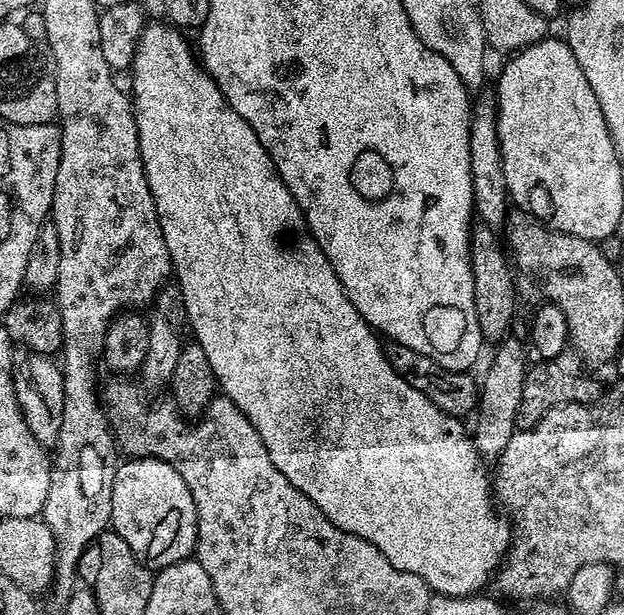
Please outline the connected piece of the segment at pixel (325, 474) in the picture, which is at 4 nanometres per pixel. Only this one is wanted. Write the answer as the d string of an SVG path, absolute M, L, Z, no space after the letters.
M150 22L137 42L131 68L133 116L137 118L139 153L143 157L147 185L155 201L159 225L163 229L163 241L167 241L167 253L175 279L177 275L175 283L181 293L183 315L189 318L192 338L203 349L203 353L207 353L207 361L211 361L211 373L217 378L220 394L235 404L247 417L247 421L251 421L251 425L255 425L259 437L263 437L263 445L267 445L267 453L271 453L271 461L275 461L275 469L279 469L279 473L283 473L283 477L287 477L287 481L302 491L321 510L323 517L327 517L339 529L349 535L363 537L363 541L375 545L375 549L379 549L379 553L383 553L383 557L387 557L395 569L403 569L403 573L415 573L427 584L430 592L450 595L456 599L468 599L484 592L484 587L488 583L490 586L508 552L511 523L495 506L491 479L485 476L485 465L477 452L474 436L468 430L465 432L461 424L464 422L458 416L440 411L430 399L419 393L419 389L407 385L407 381L403 381L403 377L391 369L378 332L370 327L355 305L351 305L331 261L315 237L307 233L301 207L279 177L267 149L263 149L259 137L255 137L255 129L251 129L251 125L247 125L247 121L243 121L243 117L231 109L217 82L199 62L194 48L192 51L188 41L181 36L184 34L161 23Z

